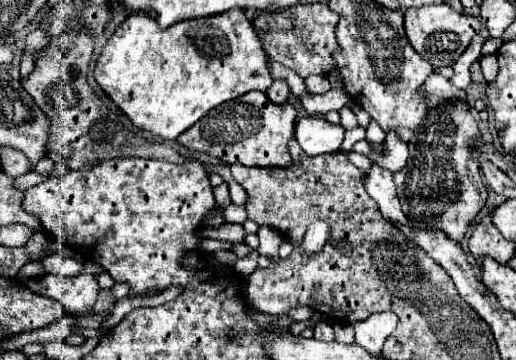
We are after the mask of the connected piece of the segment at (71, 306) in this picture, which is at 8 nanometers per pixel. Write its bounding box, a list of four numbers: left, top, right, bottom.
[26,262,100,314]

